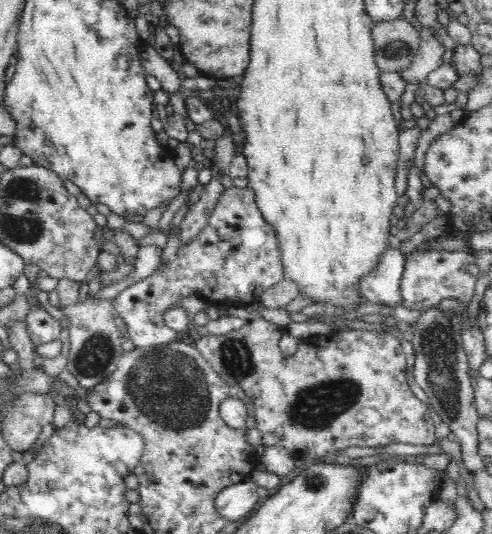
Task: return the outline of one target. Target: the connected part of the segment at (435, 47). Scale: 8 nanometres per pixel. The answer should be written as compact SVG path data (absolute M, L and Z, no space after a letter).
M423 27L419 33L421 43L414 61L408 69L400 72L406 83L426 82L428 74L438 69L443 64L444 44L438 40L436 32L432 28Z

